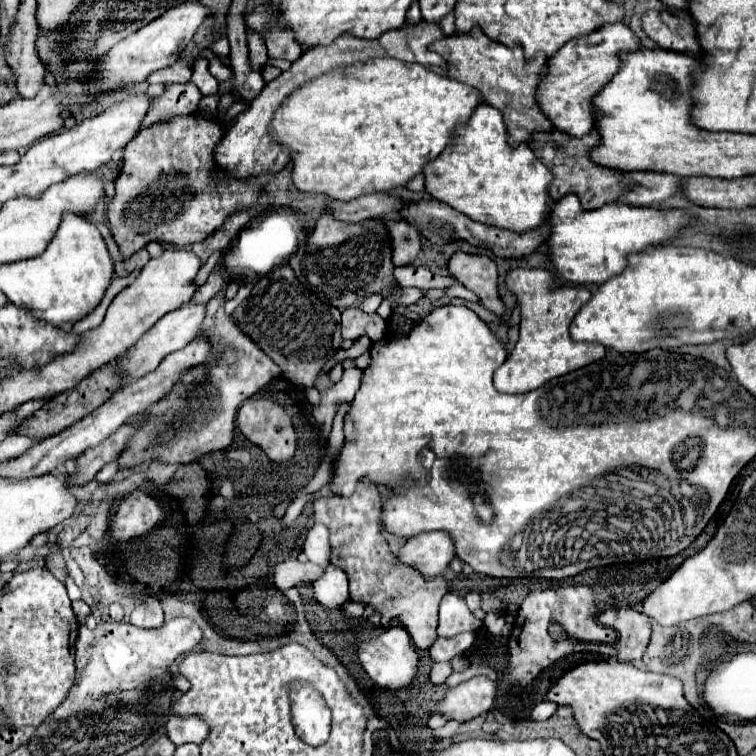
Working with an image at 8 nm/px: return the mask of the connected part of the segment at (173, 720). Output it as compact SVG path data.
M171 714L165 728L167 728L167 736L171 738L171 742L175 746L181 746L187 742L201 744L207 738L207 726L203 724L203 720L199 720L199 716L179 718L179 716Z

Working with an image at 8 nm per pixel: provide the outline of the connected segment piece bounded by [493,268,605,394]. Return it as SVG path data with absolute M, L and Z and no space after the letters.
M517 268L511 270L505 280L507 290L517 296L517 304L521 308L521 324L519 342L507 356L505 364L493 376L495 388L499 392L525 394L537 390L545 382L597 362L605 356L605 346L575 342L569 336L569 324L579 308L589 302L591 292L585 286L559 286L555 290L549 290L551 284L553 274L543 268Z

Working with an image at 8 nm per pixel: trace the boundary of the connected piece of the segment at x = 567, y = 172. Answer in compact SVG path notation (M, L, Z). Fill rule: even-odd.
M553 130L551 134L549 132L539 132L539 134L529 138L529 142L527 142L529 148L551 170L551 174L555 178L549 186L549 198L551 200L559 200L565 194L575 194L575 196L579 196L579 200L583 204L583 210L597 210L603 204L619 200L619 196L621 196L619 192L625 194L627 188L631 188L631 186L621 184L621 172L601 168L601 166L597 166L589 160L589 152L597 142L599 142L597 130L591 130L589 134L585 134L581 138L567 136L567 134L557 132L557 130Z

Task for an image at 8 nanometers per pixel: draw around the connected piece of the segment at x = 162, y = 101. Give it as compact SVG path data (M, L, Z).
M171 84L163 96L155 98L139 126L139 130L145 130L147 126L153 126L159 122L159 118L169 118L169 116L187 116L197 110L197 104L201 100L201 92L195 84Z

